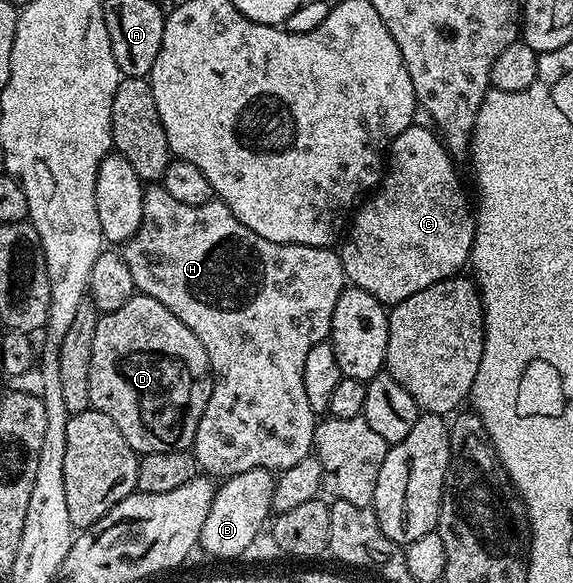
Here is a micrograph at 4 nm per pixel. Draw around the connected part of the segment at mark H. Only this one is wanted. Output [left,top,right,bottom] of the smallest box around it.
[121,183,345,479]

